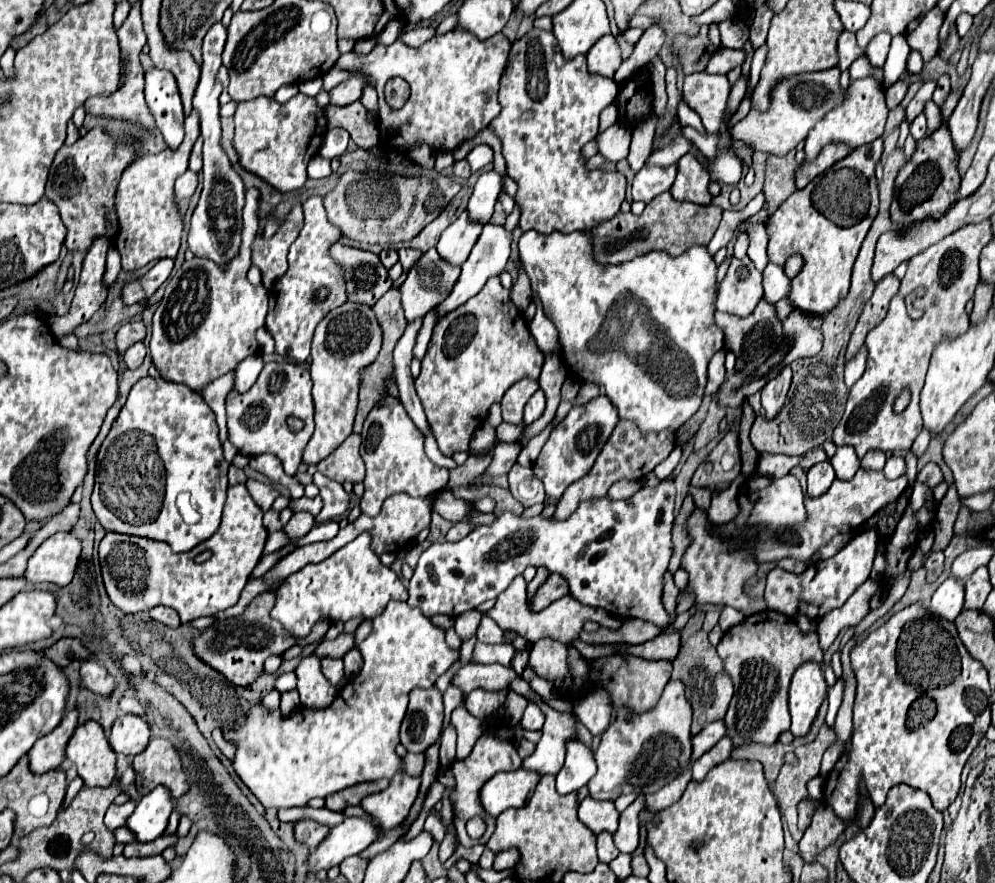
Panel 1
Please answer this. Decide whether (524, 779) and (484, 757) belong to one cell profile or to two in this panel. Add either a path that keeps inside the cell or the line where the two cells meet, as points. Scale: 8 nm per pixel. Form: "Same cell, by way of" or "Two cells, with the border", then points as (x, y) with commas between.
Two cells, with the border (497, 817), (488, 814), (484, 810), (481, 803), (481, 789), (496, 774), (503, 771), (518, 770), (518, 768), (522, 767)

